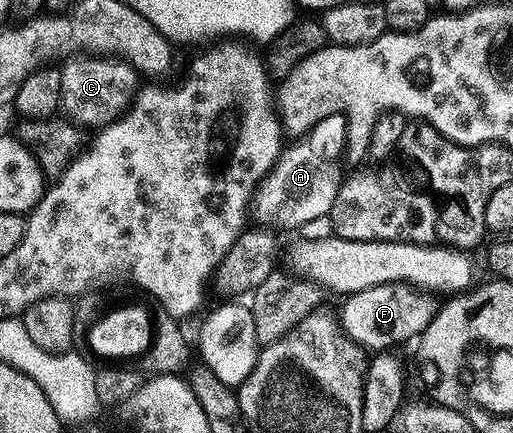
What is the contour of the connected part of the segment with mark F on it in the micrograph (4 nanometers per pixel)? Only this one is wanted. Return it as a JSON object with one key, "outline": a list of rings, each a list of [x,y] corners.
{"outline":[[[390,281],[345,296],[344,307],[338,311],[338,319],[344,332],[365,350],[388,351],[393,348],[395,341],[419,338],[436,314],[438,301],[434,298],[431,292],[406,281]]]}

